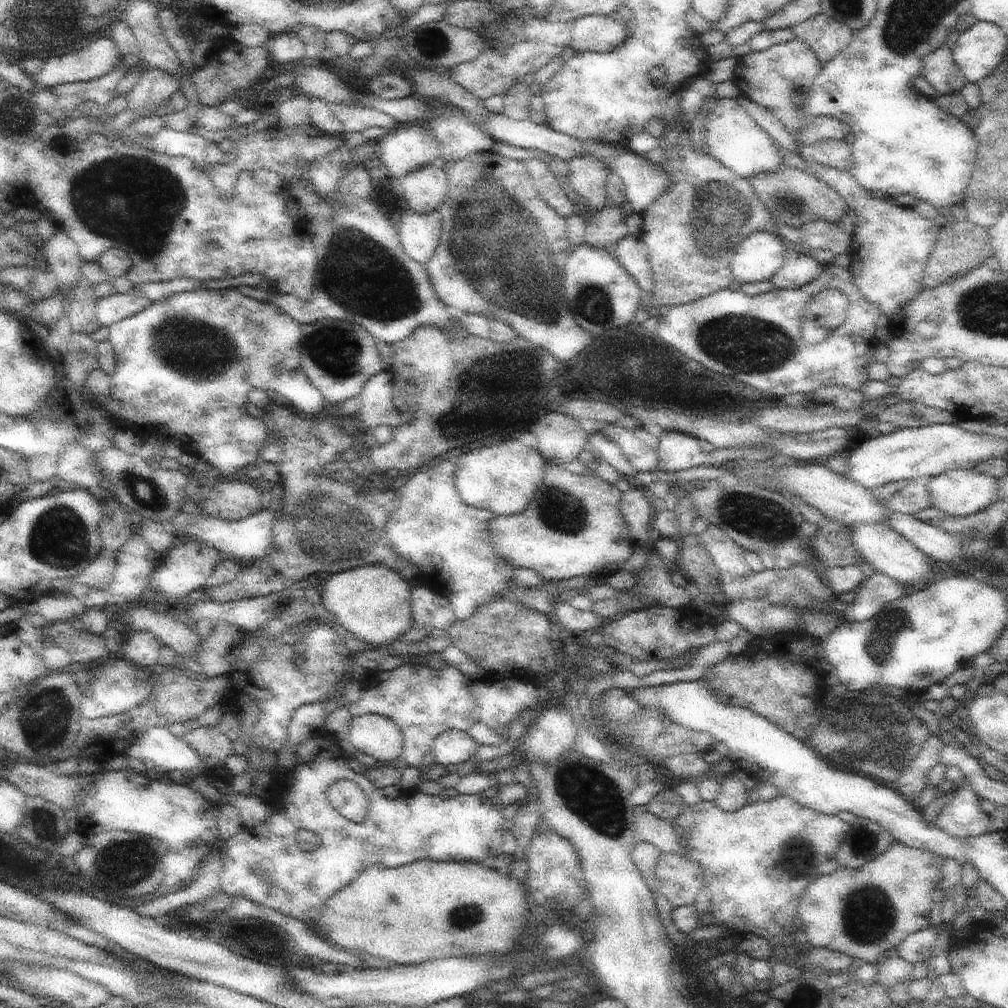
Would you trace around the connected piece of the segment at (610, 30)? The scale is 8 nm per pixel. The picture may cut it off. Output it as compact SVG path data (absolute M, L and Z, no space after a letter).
M584 15L571 30L571 47L576 53L610 53L625 41L626 35L626 22L616 16Z

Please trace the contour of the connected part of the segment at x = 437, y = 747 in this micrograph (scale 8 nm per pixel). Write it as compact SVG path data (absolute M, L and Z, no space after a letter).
M445 730L435 738L431 750L436 756L436 762L448 766L474 760L479 746L467 731Z

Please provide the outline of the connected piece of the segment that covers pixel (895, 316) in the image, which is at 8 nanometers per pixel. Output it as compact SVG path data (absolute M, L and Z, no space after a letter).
M814 159L802 160L812 175L838 191L857 216L854 240L848 254L851 258L849 269L860 292L870 302L878 304L893 323L897 322L903 316L903 307L923 291L925 268L941 227L914 212L913 207L898 206L893 199L875 197L849 170L834 168Z

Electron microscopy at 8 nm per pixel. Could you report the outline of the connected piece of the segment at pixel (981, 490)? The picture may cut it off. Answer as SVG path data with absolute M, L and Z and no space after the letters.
M974 468L940 473L931 477L927 487L931 506L955 517L973 515L999 497L997 479L974 472Z

